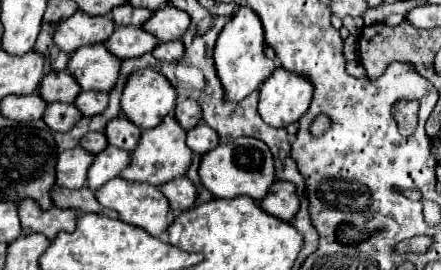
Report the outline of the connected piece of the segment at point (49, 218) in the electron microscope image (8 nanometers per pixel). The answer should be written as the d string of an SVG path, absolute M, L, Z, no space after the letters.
M24 198L18 204L18 216L22 218L22 230L24 234L40 232L46 238L54 240L60 230L72 232L78 222L76 210L64 210L64 208L50 208L42 210L38 202L32 202L32 198Z

